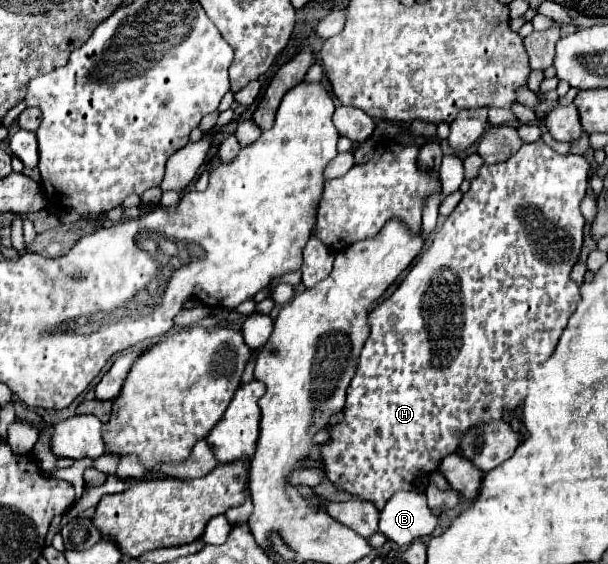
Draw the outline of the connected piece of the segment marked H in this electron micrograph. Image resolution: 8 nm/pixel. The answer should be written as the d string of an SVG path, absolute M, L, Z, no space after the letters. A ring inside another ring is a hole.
M542 138L536 142L524 142L522 148L508 158L506 162L498 164L484 164L478 170L478 176L472 180L470 190L462 196L460 204L454 208L454 212L446 218L444 226L434 236L432 244L426 252L420 254L416 264L410 268L408 276L402 280L402 284L396 288L396 292L384 300L380 306L376 306L370 312L370 338L364 344L364 350L358 360L356 376L352 378L348 392L346 392L346 406L344 406L344 422L330 428L332 442L322 444L322 460L326 464L326 476L332 484L338 488L360 496L364 500L370 500L376 504L376 508L384 506L384 502L398 490L414 490L418 484L414 482L416 472L422 470L426 474L434 472L438 468L438 460L448 456L450 452L458 450L458 438L468 426L474 426L476 422L488 422L488 420L500 420L508 410L516 410L522 406L524 400L524 374L518 372L518 368L524 368L528 364L544 362L552 350L556 348L556 342L562 334L564 324L576 310L580 302L580 286L570 278L570 272L574 264L578 262L582 242L584 242L584 216L580 212L580 202L586 196L588 188L588 176L590 176L590 162L586 156L578 154L558 154L550 146L544 144ZM446 268L450 268L458 278L446 278Z

